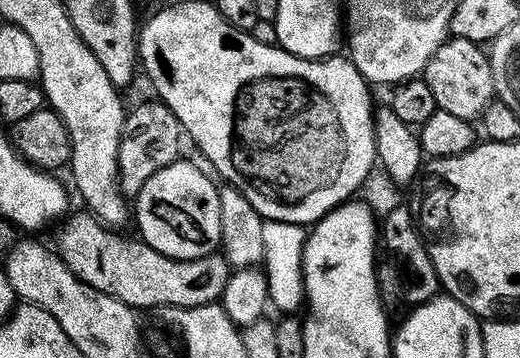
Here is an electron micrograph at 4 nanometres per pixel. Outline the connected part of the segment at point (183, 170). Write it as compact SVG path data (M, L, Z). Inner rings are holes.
M178 160L159 168L143 184L135 199L135 226L137 222L148 246L172 258L201 258L220 247L219 186L210 178L199 167Z

